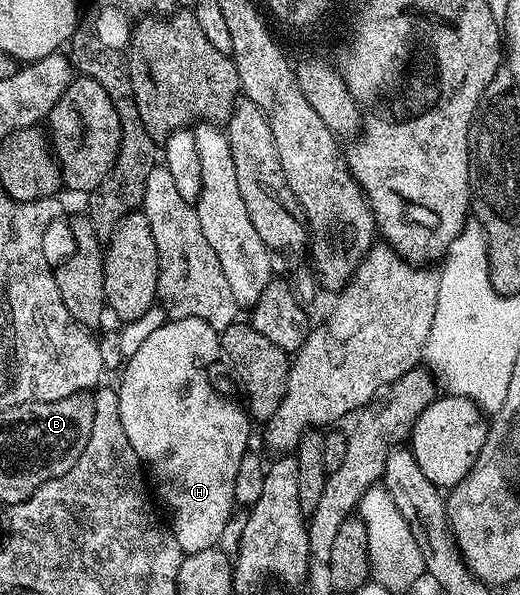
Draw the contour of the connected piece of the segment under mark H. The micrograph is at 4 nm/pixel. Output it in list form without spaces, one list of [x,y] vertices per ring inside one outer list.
[[[200,318],[167,319],[166,323],[160,326],[160,330],[152,330],[152,334],[148,334],[148,338],[144,338],[144,343],[141,344],[140,350],[136,350],[136,354],[128,357],[125,361],[126,369],[122,372],[122,381],[117,381],[116,384],[118,397],[120,398],[120,422],[124,422],[124,434],[128,434],[128,442],[132,442],[132,450],[136,450],[138,459],[142,461],[145,471],[149,473],[152,480],[152,475],[154,475],[154,480],[158,483],[158,492],[162,495],[167,510],[170,511],[170,520],[168,516],[169,527],[173,531],[176,542],[182,547],[183,553],[186,554],[215,547],[219,543],[218,539],[225,534],[226,527],[230,524],[230,511],[235,511],[236,508],[234,502],[236,470],[240,467],[240,458],[244,458],[244,454],[251,447],[250,427],[252,427],[252,421],[249,415],[239,405],[238,409],[232,401],[217,396],[214,393],[213,386],[210,385],[210,376],[206,373],[206,367],[214,359],[219,359],[219,356],[219,329],[208,326],[208,322],[204,322]]]

